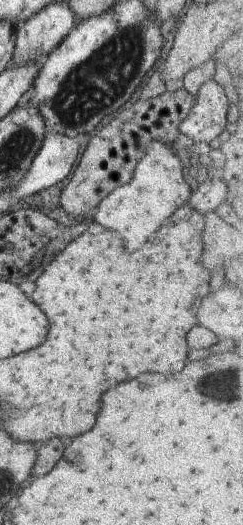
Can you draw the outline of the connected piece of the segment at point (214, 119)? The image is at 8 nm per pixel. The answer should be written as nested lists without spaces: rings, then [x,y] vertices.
[[[215,80],[202,83],[192,108],[180,121],[179,133],[197,143],[217,141],[226,124],[227,93]]]

